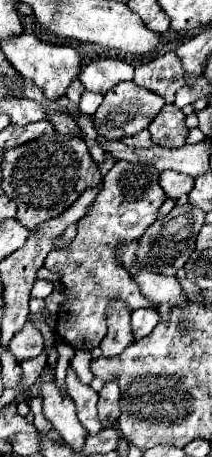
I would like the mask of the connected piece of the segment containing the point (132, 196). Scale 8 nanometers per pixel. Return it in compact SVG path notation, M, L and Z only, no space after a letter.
M117 161L103 177L103 191L97 195L89 213L79 221L79 231L71 247L53 249L43 263L45 269L59 275L67 297L57 313L57 337L75 351L93 351L107 335L107 301L115 301L115 297L119 297L119 301L123 301L131 311L141 307L155 309L155 305L141 295L129 273L117 263L115 245L138 241L151 221L155 221L157 209L167 199L157 177L159 171L149 165Z

